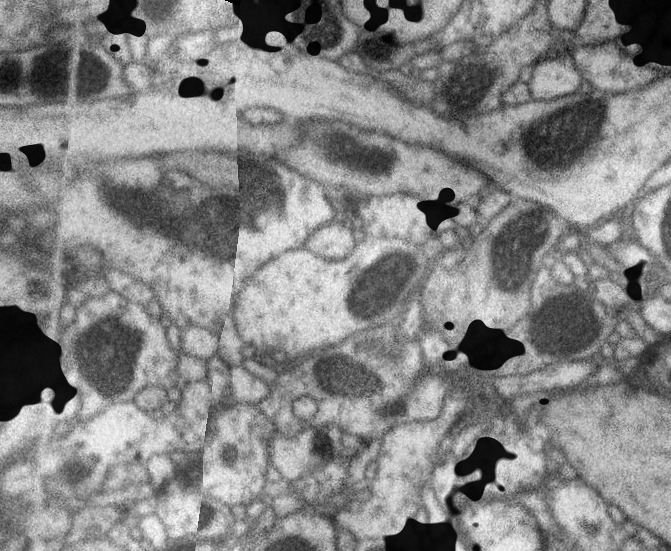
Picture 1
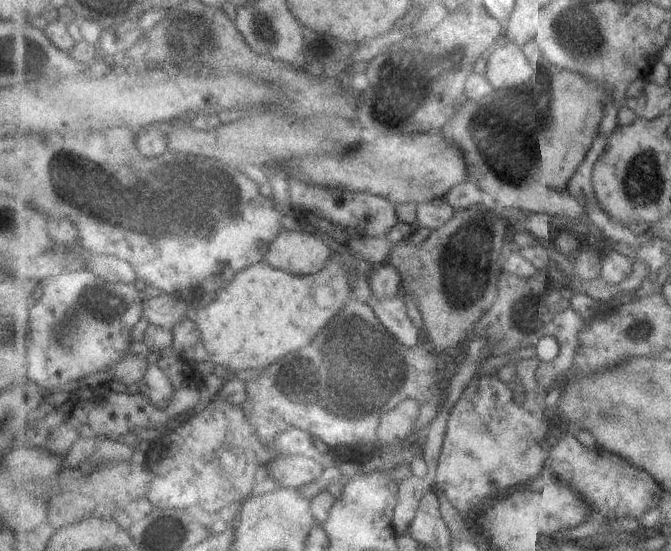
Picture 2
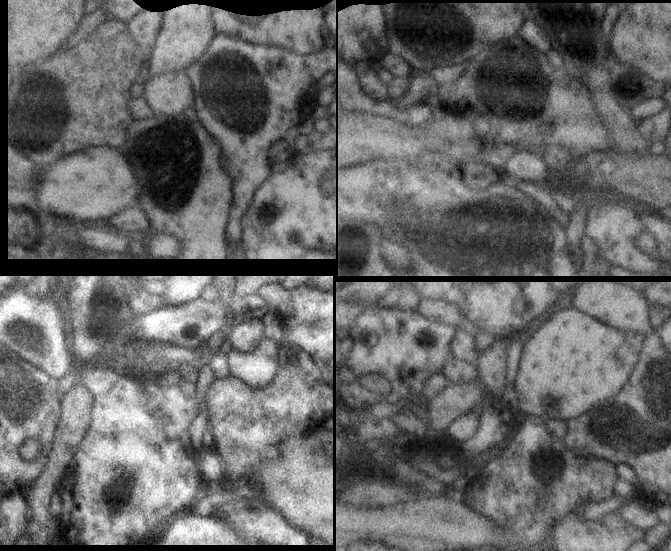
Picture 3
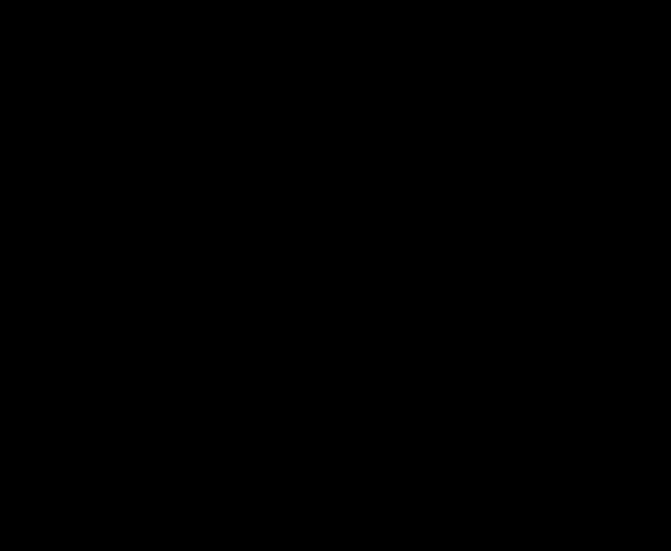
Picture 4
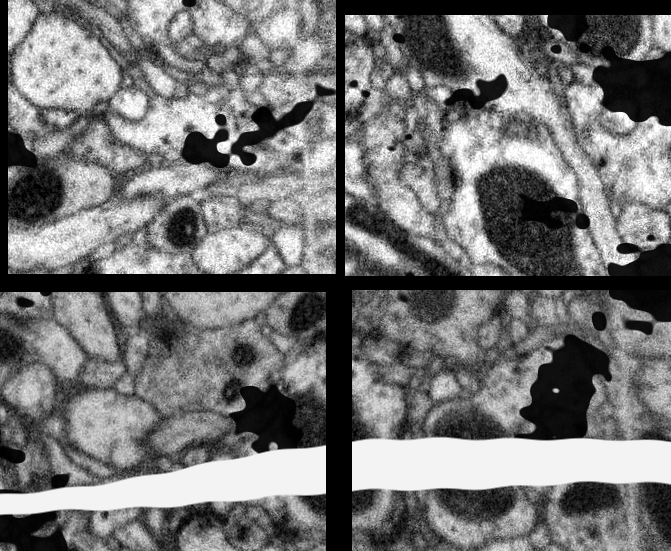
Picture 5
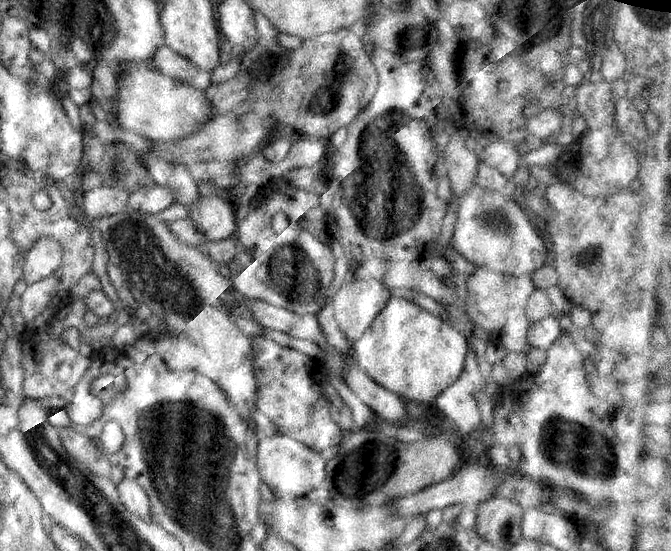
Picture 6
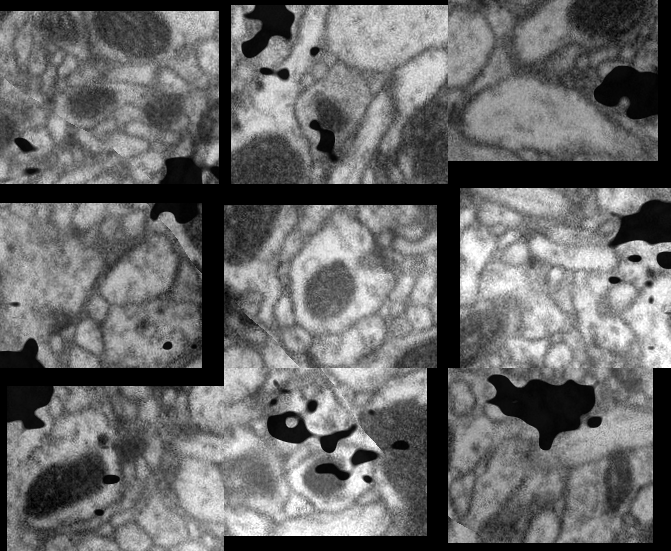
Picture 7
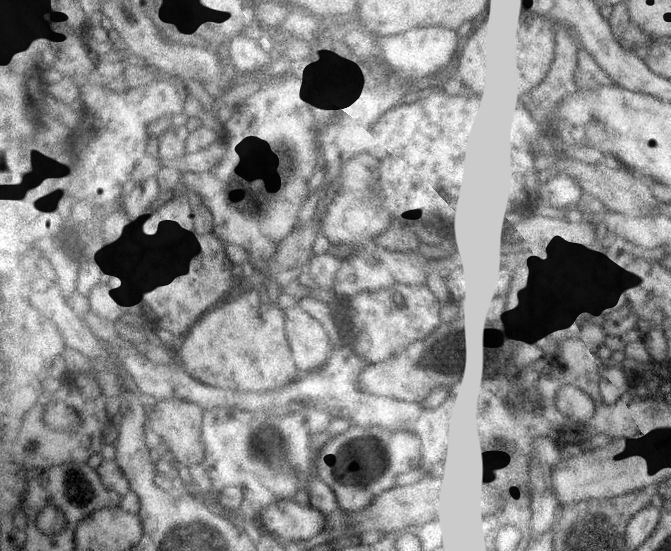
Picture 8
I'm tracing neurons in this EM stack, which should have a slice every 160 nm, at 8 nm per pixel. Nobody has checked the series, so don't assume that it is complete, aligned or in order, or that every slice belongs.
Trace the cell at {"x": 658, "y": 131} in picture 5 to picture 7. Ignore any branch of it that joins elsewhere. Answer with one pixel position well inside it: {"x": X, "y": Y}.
{"x": 322, "y": 427}

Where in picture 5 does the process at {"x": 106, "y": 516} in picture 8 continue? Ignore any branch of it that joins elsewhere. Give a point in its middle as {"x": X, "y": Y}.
{"x": 219, "y": 254}

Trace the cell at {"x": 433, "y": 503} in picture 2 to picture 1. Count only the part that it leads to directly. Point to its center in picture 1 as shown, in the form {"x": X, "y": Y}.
{"x": 447, "y": 474}

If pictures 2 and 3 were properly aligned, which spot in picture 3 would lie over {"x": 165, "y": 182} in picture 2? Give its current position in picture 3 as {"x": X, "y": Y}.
{"x": 480, "y": 219}

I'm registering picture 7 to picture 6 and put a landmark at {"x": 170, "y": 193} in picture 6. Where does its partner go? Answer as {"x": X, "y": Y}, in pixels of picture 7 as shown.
{"x": 499, "y": 230}

